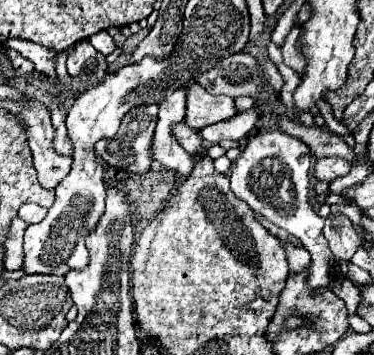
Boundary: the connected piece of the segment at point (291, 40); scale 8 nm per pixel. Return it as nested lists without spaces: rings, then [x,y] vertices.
[[[294,26],[290,33],[287,35],[282,47],[283,62],[285,65],[292,67],[299,77],[302,76],[307,60],[303,57],[298,43],[300,35],[300,27]]]

